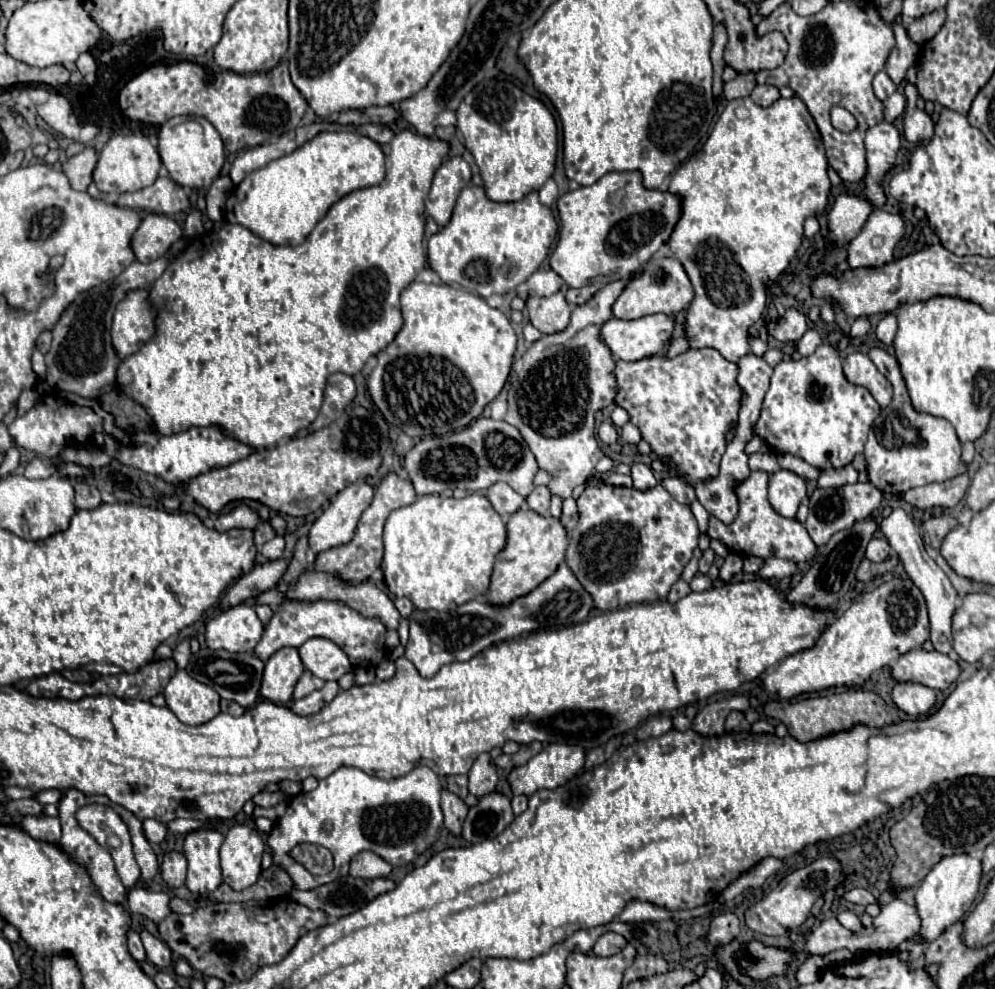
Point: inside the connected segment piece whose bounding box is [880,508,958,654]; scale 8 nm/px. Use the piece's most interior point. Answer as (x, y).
(941, 597)

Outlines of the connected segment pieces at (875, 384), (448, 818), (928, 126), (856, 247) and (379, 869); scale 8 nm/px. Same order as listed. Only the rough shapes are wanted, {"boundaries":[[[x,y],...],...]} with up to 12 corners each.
{"boundaries":[[[866,354],[842,362],[850,384],[864,386],[886,408],[892,384]],[[444,790],[442,812],[450,834],[460,836],[468,806]],[[916,106],[904,112],[904,138],[918,144],[934,134],[932,118]],[[874,210],[848,246],[848,266],[894,260],[892,236],[906,236],[900,214]],[[360,852],[350,876],[384,878],[392,866],[374,852]]]}

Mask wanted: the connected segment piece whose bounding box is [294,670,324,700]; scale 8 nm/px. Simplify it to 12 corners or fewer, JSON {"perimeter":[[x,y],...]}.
{"perimeter":[[304,672],[296,684],[294,698],[304,698],[324,686],[324,680]]}

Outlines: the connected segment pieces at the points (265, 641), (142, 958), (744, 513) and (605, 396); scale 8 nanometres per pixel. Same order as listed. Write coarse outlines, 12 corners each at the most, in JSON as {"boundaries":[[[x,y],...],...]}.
{"boundaries":[[[284,600],[254,656],[322,636],[356,668],[386,660],[386,626],[338,600]],[[128,932],[128,950],[140,964],[146,962],[146,950],[140,936]],[[768,474],[734,488],[732,524],[710,516],[706,534],[738,556],[806,564],[816,544],[768,502]],[[624,280],[574,308],[522,356],[508,398],[562,500],[604,456],[594,416],[614,404],[600,326]]]}

